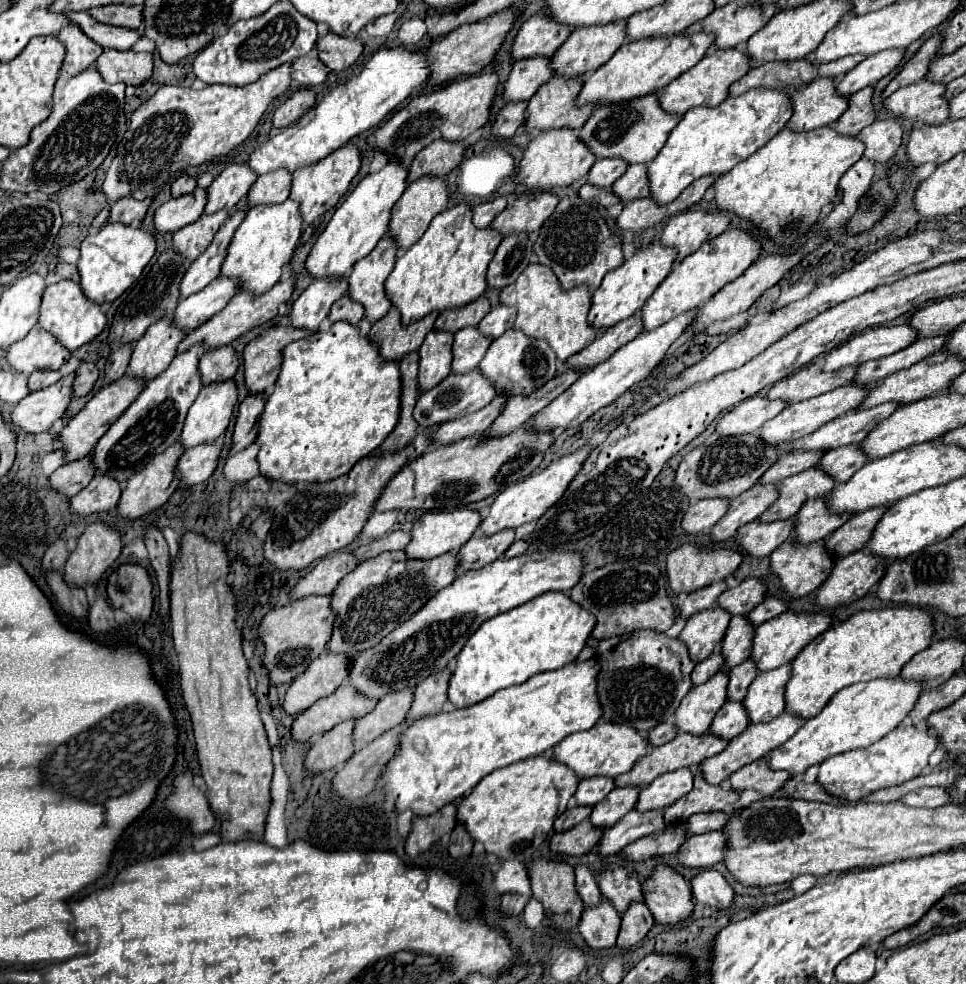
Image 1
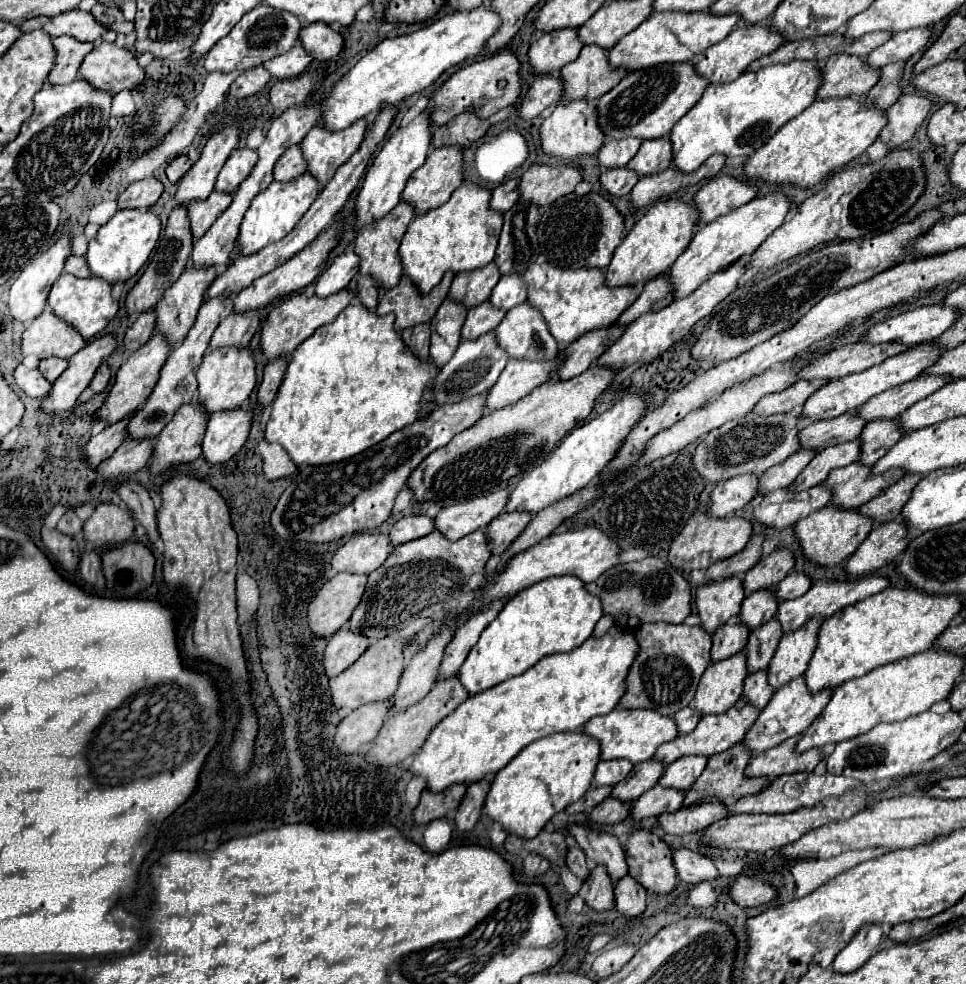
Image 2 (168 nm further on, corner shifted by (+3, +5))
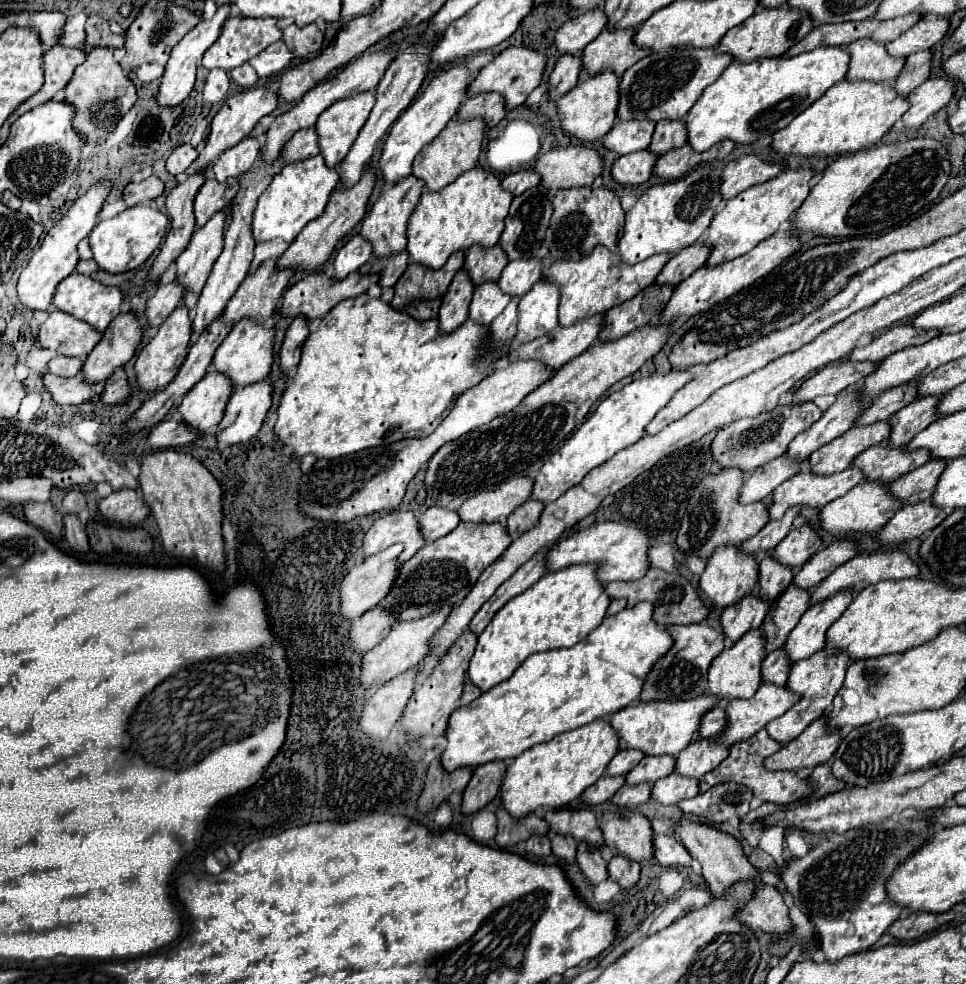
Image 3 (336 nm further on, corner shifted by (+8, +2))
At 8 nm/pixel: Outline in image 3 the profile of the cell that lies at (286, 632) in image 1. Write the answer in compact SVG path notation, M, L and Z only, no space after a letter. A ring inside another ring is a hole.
M393 544L387 550L381 550L373 556L367 556L363 560L363 564L355 566L345 580L341 582L341 612L345 618L355 620L359 616L363 616L367 610L375 608L385 596L387 590L391 590L391 582L395 582L395 574L399 574L399 554L403 552L403 544Z

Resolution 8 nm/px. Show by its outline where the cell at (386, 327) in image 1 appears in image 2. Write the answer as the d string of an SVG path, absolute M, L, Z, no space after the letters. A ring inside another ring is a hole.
M446 273L444 281L440 281L440 285L436 285L426 297L420 297L416 287L412 285L412 281L408 277L402 277L402 281L392 291L386 291L382 295L382 299L376 307L376 315L394 313L396 315L394 329L398 333L408 327L414 327L418 323L428 323L434 317L436 309L446 299L452 279L454 279L454 275Z

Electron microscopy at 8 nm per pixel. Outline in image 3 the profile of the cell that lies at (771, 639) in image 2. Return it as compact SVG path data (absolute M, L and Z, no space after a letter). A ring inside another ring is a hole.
M789 586L773 604L773 608L769 610L765 622L763 622L763 630L765 630L765 640L767 640L767 654L771 650L777 650L785 644L789 632L797 626L799 618L807 612L807 602L811 598L807 598L807 594L811 594L811 590L803 590L799 586Z

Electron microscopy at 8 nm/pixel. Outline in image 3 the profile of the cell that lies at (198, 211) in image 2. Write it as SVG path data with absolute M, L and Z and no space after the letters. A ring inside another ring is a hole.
M209 176L195 198L197 228L201 228L217 210L225 208L237 194L237 190L239 190L237 178L229 178L227 182L215 182L215 178Z

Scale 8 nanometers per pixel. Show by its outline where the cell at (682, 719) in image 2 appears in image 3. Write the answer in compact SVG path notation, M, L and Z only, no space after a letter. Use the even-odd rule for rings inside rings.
M719 704L717 708L711 710L711 714L707 712L701 720L701 736L703 738L711 738L711 736L719 736L723 730L727 728L727 714L725 714L725 704Z

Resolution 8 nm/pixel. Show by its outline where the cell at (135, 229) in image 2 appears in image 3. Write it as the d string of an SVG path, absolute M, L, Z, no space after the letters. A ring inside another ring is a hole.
M137 204L133 208L127 208L125 212L117 214L109 220L99 220L89 236L89 244L93 250L93 258L99 264L99 268L121 274L125 270L139 268L161 244L165 232L167 232L167 216L151 206Z

